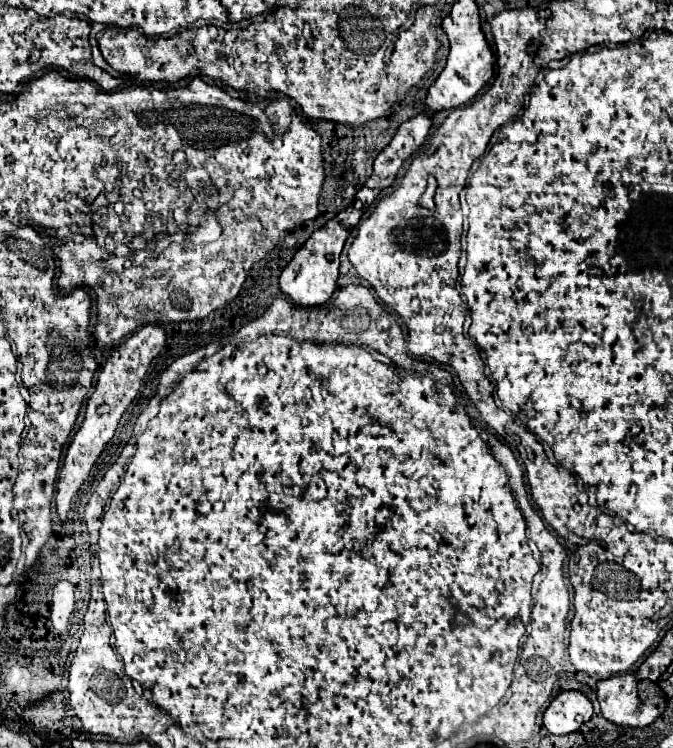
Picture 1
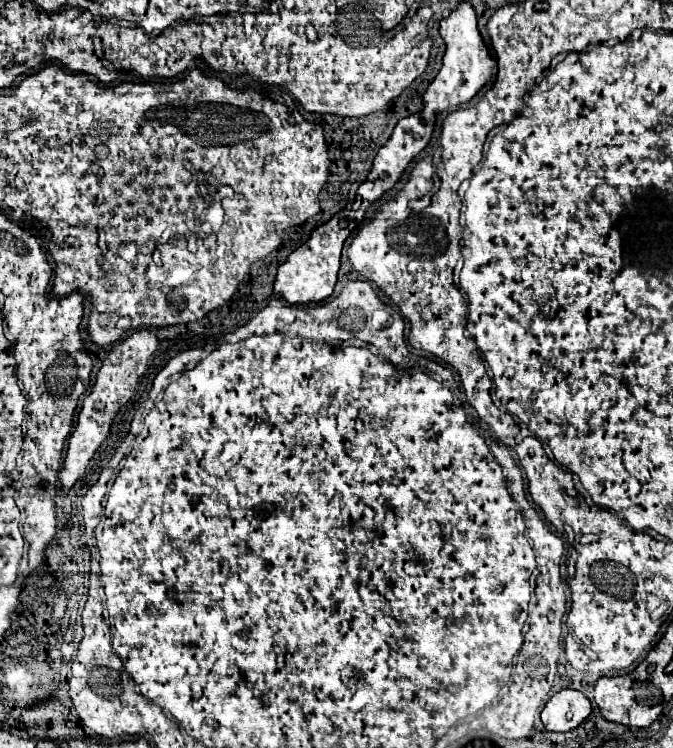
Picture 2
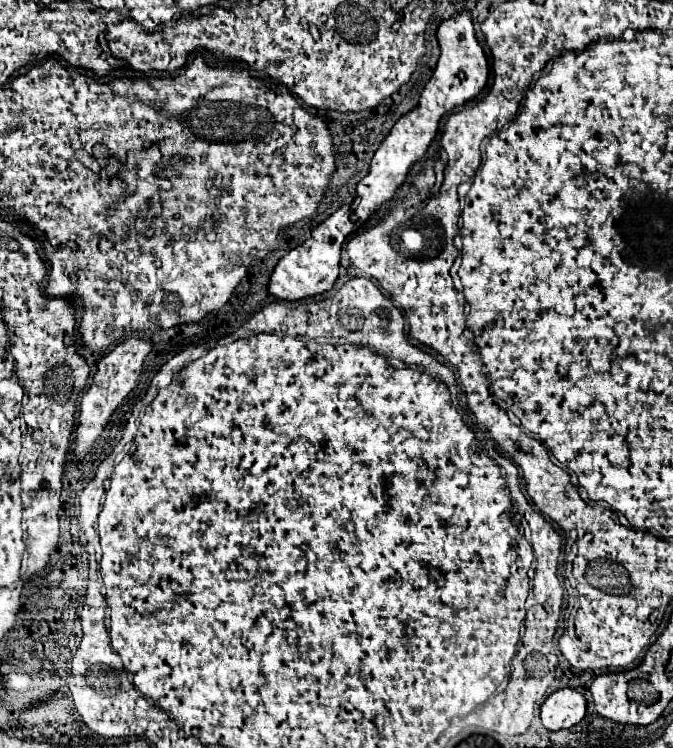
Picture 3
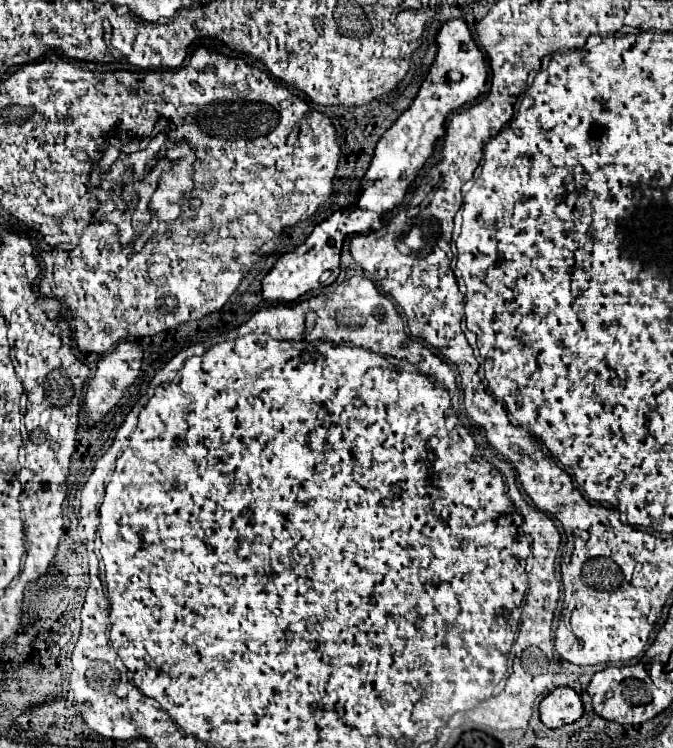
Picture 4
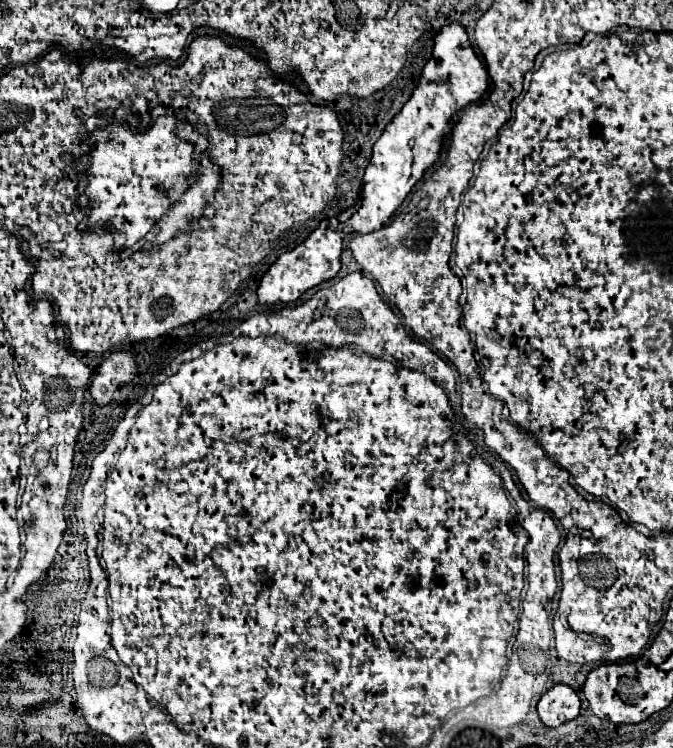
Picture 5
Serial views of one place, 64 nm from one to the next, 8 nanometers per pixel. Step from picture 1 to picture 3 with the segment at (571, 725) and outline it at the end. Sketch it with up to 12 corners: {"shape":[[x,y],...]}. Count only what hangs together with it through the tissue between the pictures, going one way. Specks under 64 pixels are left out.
{"shape":[[574,688],[552,692],[540,708],[556,732],[578,724],[586,700]]}

